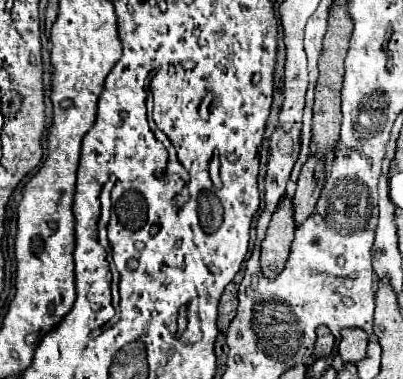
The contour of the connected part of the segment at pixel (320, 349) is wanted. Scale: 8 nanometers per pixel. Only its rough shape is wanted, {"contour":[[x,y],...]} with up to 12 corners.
{"contour":[[327,327],[317,329],[313,359],[329,357],[335,337]]}

